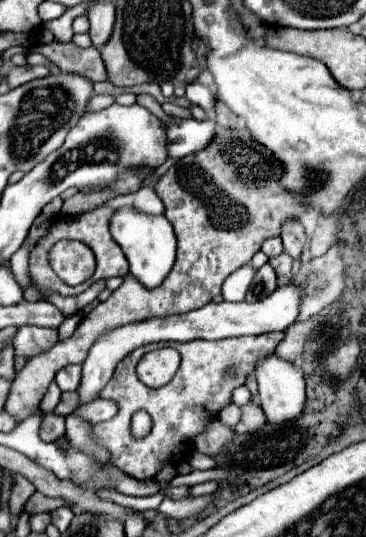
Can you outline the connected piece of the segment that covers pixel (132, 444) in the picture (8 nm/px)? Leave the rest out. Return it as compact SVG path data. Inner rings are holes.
M265 333L257 337L231 337L223 341L205 341L205 339L195 339L195 341L163 341L163 343L149 343L133 353L129 353L115 369L111 381L107 383L100 392L99 397L117 401L117 415L109 421L97 423L93 426L93 433L101 445L111 454L110 461L117 465L121 471L135 479L151 479L157 475L163 463L176 465L181 462L181 449L185 445L185 451L189 441L205 429L205 425L219 415L219 411L231 403L231 393L229 393L229 373L233 373L233 387L239 387L245 383L245 377L249 371L253 371L255 361L259 357L269 355L275 351L277 343L283 339L283 333ZM163 347L173 347L181 355L181 365L175 377L159 387L151 389L143 385L135 377L135 365L137 361L153 351L153 349L163 349ZM135 411L147 411L153 419L153 429L151 433L137 441L131 437L131 415ZM179 456L179 462L173 462Z

